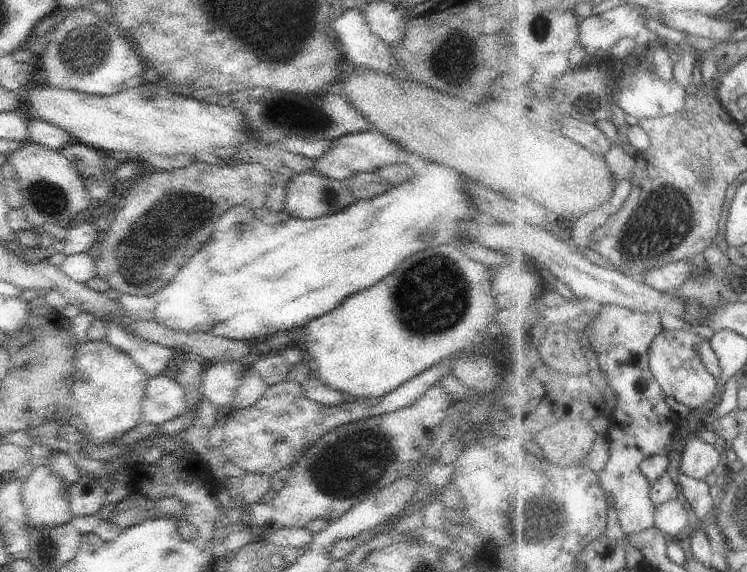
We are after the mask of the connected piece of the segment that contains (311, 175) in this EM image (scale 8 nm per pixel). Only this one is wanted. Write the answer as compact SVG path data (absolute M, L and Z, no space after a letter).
M310 169L290 180L284 208L290 217L315 219L339 213L354 201L354 195L345 181L326 178L315 169Z

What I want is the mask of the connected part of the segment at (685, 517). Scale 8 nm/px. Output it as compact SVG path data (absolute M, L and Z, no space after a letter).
M684 499L670 500L657 505L655 526L665 534L668 541L686 536L695 524L695 517Z

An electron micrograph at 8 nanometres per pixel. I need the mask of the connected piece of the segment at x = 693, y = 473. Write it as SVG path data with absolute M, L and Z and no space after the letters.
M696 436L684 444L681 472L695 479L706 480L720 466L720 460L725 460L723 450L717 444L709 444Z

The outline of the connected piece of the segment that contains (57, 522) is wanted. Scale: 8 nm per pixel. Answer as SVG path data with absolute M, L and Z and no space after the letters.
M36 465L22 487L28 522L34 528L58 528L71 522L68 484L48 465Z

